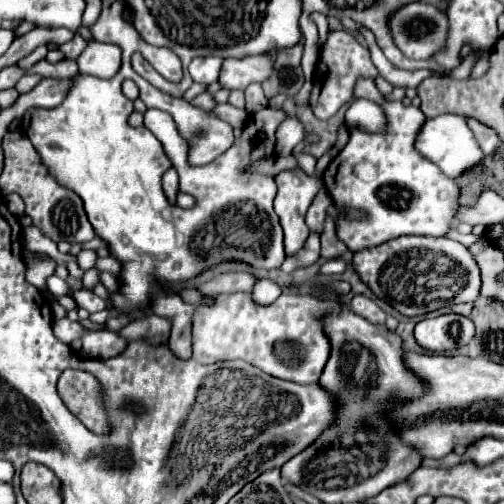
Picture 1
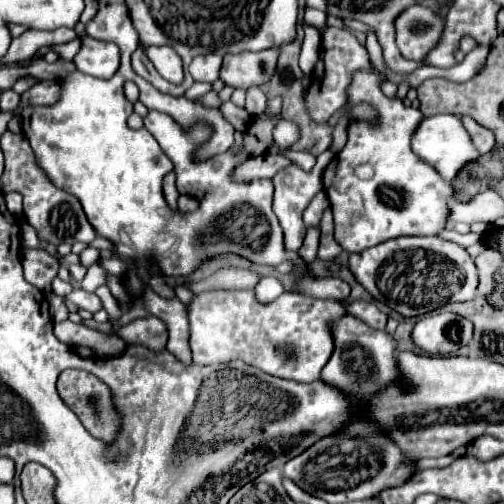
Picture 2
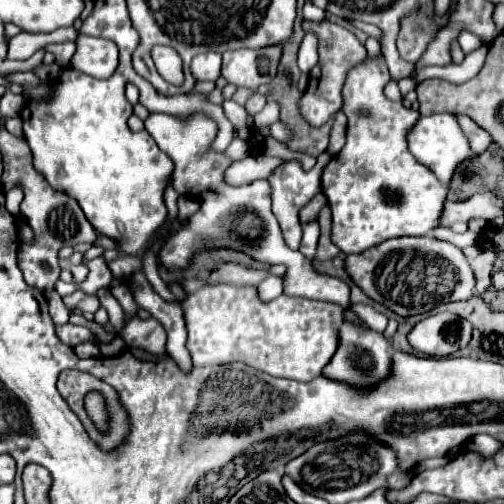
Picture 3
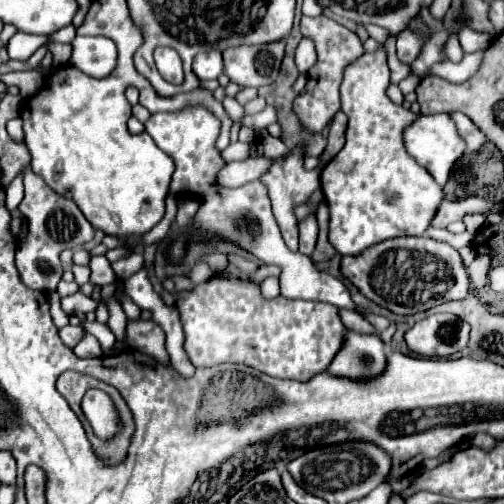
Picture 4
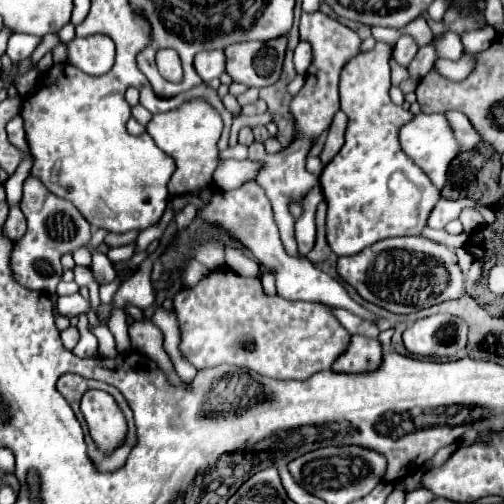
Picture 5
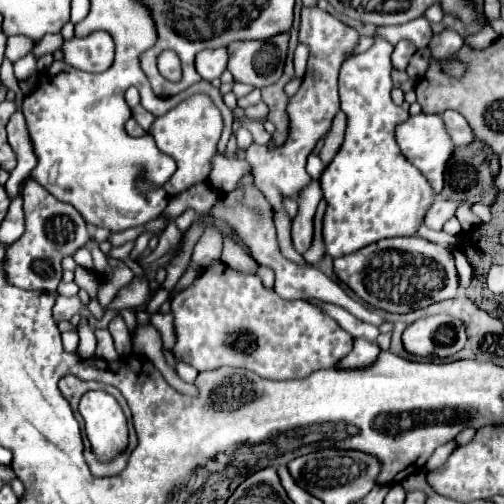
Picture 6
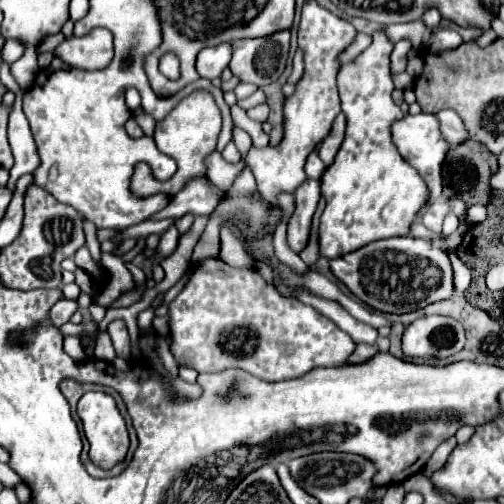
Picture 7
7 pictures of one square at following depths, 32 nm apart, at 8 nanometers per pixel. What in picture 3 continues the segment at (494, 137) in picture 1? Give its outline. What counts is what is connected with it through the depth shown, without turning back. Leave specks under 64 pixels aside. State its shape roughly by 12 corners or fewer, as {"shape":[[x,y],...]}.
{"shape":[[456,116],[476,154],[486,152],[492,136],[468,116]]}

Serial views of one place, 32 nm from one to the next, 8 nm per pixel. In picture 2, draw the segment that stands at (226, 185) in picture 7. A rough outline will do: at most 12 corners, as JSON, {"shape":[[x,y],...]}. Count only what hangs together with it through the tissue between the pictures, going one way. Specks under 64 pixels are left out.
{"shape":[[260,156],[236,168],[238,180],[272,178],[292,160]]}

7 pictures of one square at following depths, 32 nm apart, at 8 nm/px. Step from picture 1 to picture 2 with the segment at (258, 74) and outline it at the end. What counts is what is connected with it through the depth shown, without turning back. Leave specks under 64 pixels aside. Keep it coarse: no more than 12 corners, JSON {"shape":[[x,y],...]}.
{"shape":[[278,50],[224,56],[220,80],[232,88],[268,82]]}

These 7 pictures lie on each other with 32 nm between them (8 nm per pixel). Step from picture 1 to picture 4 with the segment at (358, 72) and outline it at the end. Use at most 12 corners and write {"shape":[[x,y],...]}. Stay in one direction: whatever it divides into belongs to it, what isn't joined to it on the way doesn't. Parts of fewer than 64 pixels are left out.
{"shape":[[304,16],[316,42],[318,78],[294,110],[320,132],[340,110],[344,70],[364,54],[338,22]]}

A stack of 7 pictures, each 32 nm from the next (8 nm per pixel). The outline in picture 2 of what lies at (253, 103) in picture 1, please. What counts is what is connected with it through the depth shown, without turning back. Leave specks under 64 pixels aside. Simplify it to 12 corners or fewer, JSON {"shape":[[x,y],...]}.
{"shape":[[260,86],[246,90],[246,110],[250,116],[264,112],[266,96]]}

